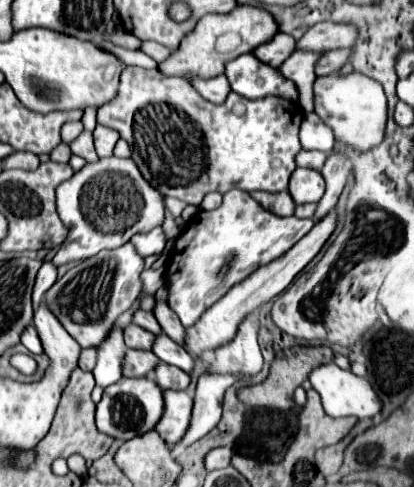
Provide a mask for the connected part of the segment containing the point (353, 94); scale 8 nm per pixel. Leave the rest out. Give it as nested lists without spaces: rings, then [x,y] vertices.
[[[362,73],[318,77],[314,83],[314,113],[334,129],[336,143],[354,151],[368,151],[384,139],[386,129],[386,95],[378,81],[364,77]]]

